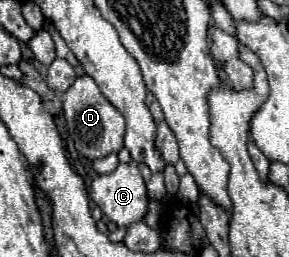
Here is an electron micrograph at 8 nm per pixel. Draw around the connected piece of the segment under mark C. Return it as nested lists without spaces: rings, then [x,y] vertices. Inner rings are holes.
[[[119,164],[115,172],[97,176],[91,182],[91,198],[117,226],[141,222],[147,214],[147,188],[137,164]]]

